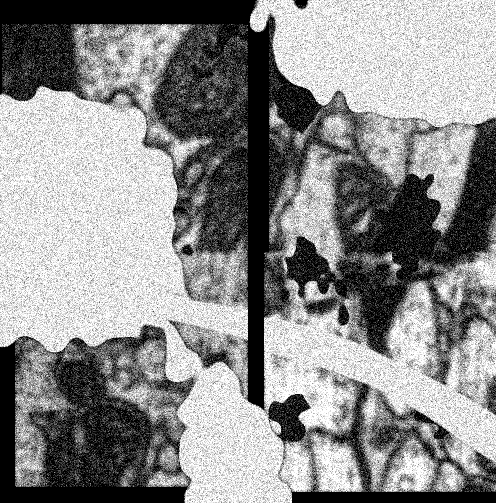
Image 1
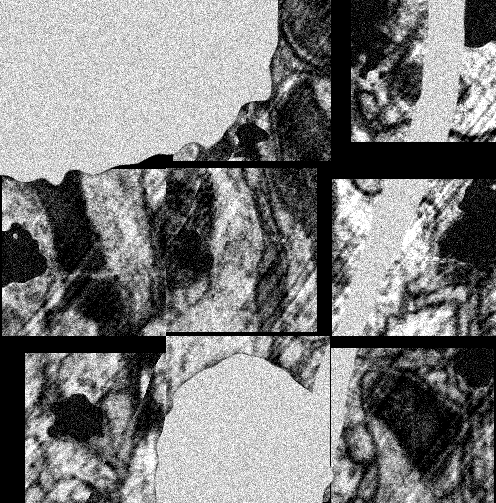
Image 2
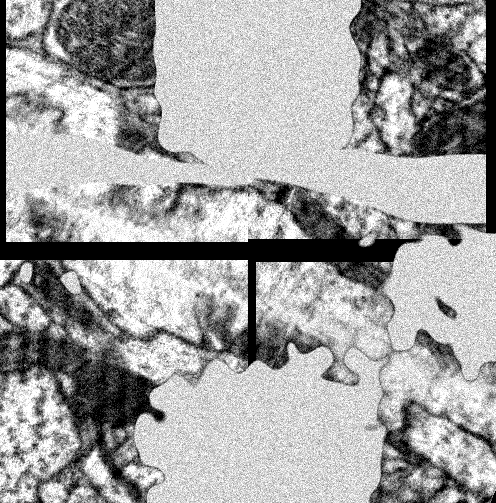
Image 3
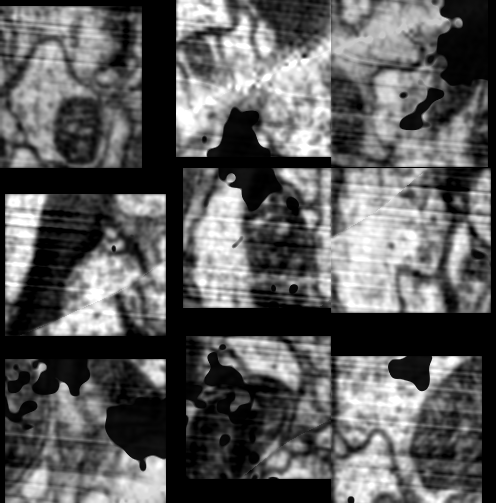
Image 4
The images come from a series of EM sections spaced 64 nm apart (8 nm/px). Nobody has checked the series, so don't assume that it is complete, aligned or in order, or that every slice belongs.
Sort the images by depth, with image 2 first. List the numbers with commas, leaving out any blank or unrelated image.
2, 3, 4, 1

